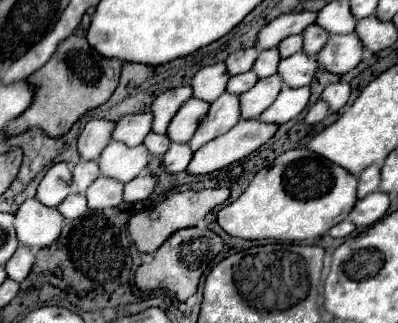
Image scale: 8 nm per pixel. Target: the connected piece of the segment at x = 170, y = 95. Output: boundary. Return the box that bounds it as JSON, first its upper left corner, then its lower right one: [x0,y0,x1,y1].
[152,86,192,134]

